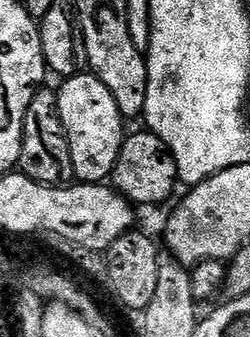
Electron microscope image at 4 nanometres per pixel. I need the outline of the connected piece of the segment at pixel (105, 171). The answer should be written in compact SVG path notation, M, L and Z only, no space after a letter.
M90 71L69 77L56 93L56 113L64 128L70 147L72 171L77 182L85 185L99 185L111 178L118 163L118 151L126 136L125 114L121 113L110 87L102 83Z

